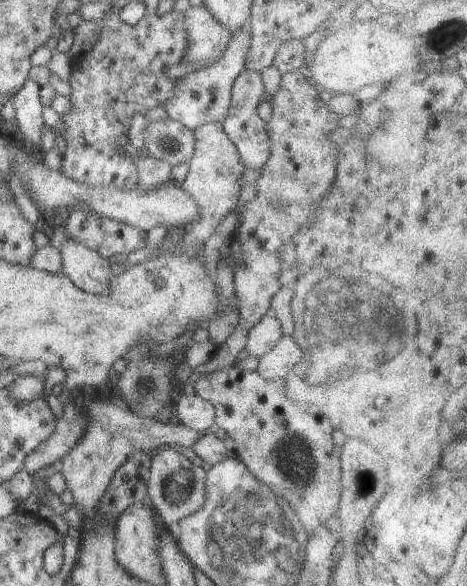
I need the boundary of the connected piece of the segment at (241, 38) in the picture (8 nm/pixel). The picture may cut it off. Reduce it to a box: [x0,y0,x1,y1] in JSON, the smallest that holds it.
[162,25,251,131]

